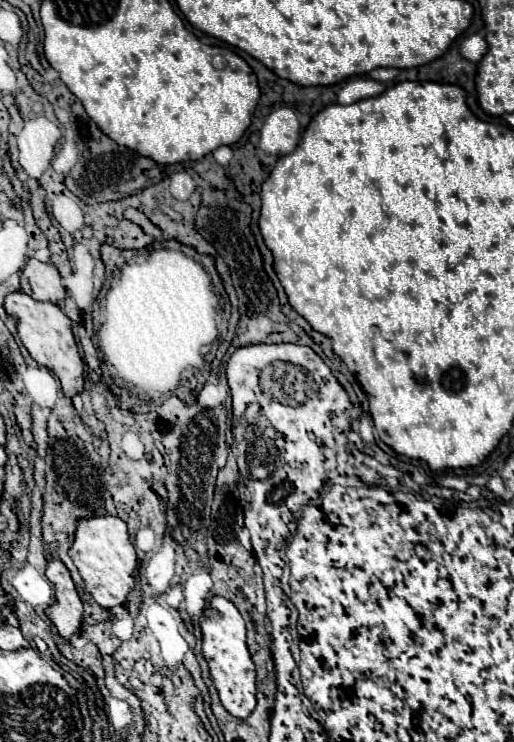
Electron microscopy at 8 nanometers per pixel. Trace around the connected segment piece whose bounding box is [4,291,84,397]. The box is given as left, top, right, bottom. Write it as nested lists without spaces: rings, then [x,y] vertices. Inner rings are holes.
[[[16,291],[6,295],[4,299],[4,309],[8,315],[12,315],[16,319],[16,329],[18,329],[18,337],[22,341],[22,345],[28,349],[30,357],[48,367],[62,383],[62,389],[68,397],[76,395],[82,391],[82,371],[84,371],[84,363],[78,355],[78,347],[76,341],[72,337],[72,321],[60,311],[58,305],[54,303],[46,303],[46,301],[36,301],[30,295]]]

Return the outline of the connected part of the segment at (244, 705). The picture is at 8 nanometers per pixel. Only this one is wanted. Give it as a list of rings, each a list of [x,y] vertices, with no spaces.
[[[212,597],[200,619],[200,629],[202,629],[202,655],[210,667],[210,675],[216,685],[222,707],[230,715],[246,719],[256,707],[256,687],[254,687],[256,667],[246,647],[246,625],[242,615],[238,613],[232,601],[224,597]]]

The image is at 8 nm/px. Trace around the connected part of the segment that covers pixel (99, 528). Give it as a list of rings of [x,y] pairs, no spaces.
[[[112,515],[80,517],[68,555],[72,557],[84,581],[84,589],[100,607],[108,609],[112,605],[122,605],[126,601],[128,593],[134,587],[134,569],[138,567],[138,559],[128,539],[128,527],[122,519]]]

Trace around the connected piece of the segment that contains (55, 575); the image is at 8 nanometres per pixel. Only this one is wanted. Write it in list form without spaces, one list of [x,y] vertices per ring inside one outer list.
[[[62,561],[48,563],[46,577],[56,587],[56,601],[46,607],[46,615],[56,627],[58,635],[64,641],[70,641],[78,633],[78,625],[82,623],[82,601],[76,595],[74,581]]]

